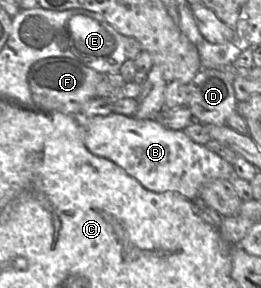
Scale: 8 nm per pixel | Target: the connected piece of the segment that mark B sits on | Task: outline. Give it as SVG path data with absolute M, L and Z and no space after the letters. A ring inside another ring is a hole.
M112 112L107 116L95 116L88 119L81 117L79 123L83 142L91 153L111 160L150 191L175 192L191 201L197 201L201 187L207 182L215 179L231 181L235 176L232 164L210 151L205 145L195 143L184 131L167 129L154 119L139 120L134 116Z

